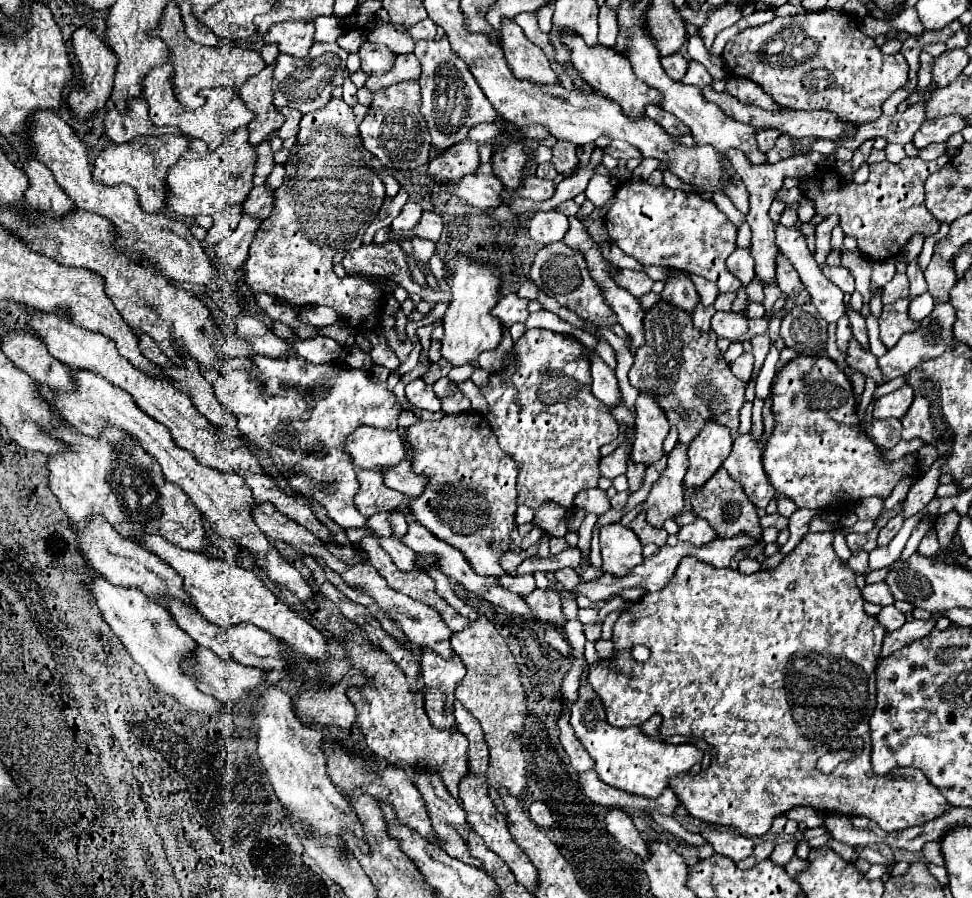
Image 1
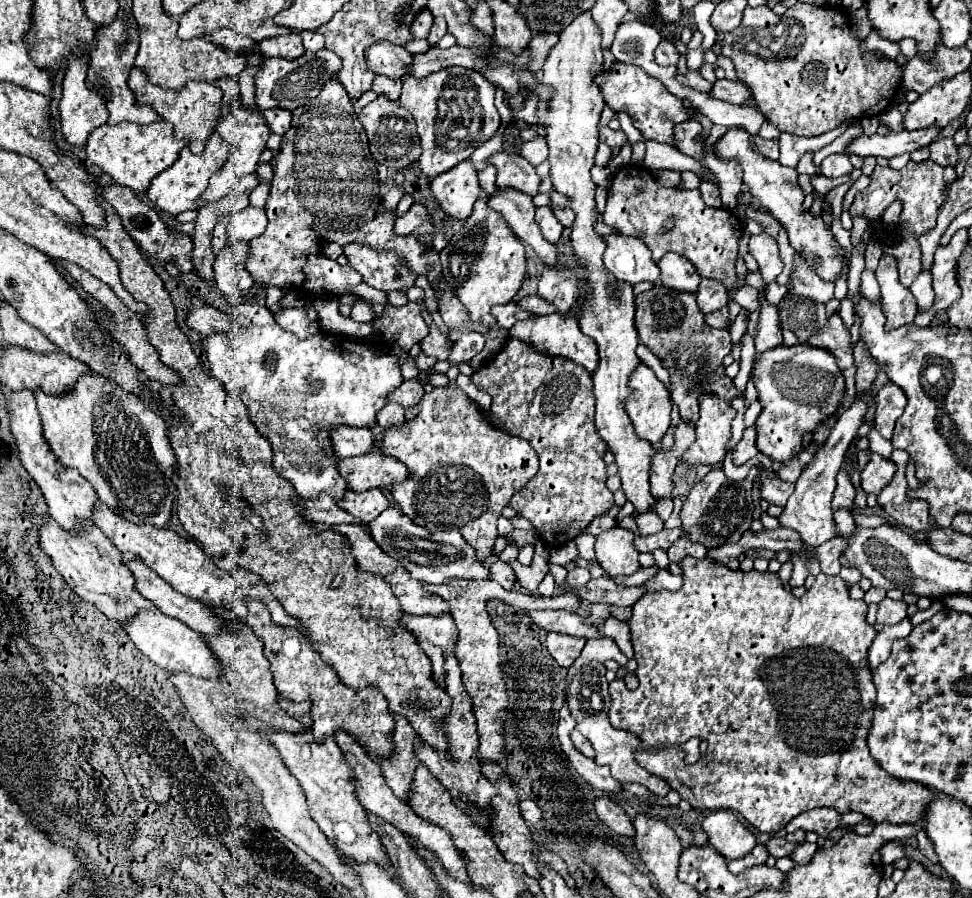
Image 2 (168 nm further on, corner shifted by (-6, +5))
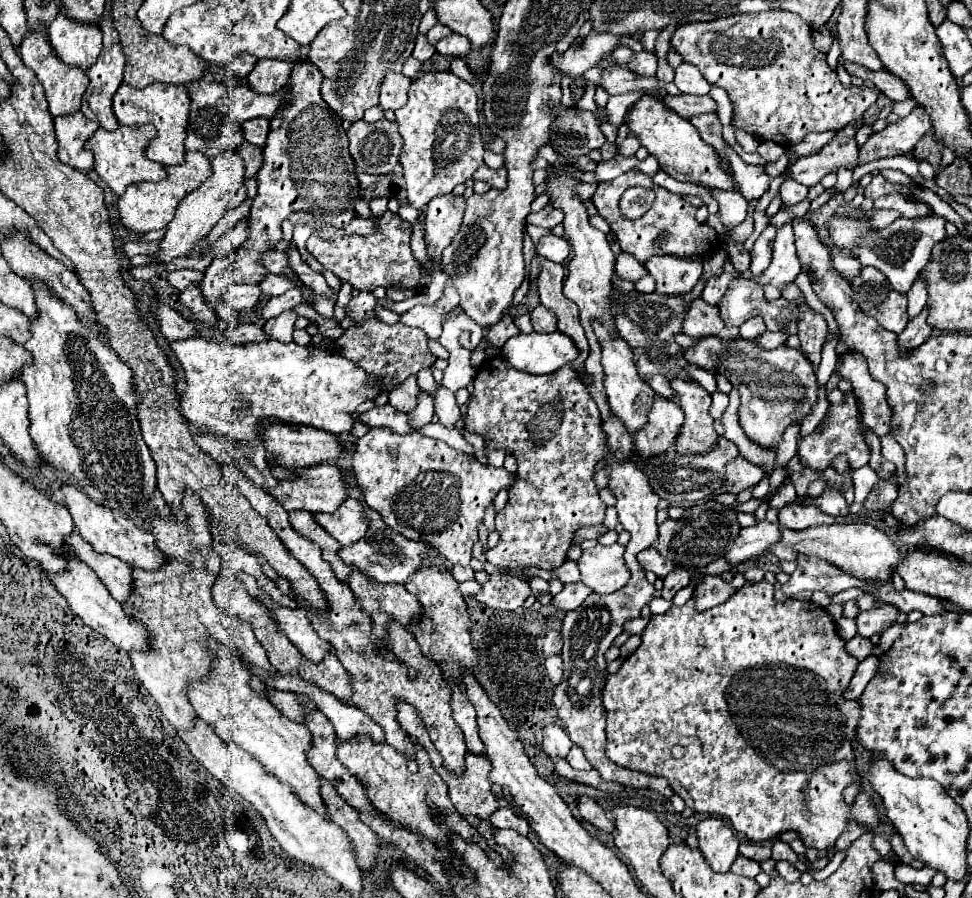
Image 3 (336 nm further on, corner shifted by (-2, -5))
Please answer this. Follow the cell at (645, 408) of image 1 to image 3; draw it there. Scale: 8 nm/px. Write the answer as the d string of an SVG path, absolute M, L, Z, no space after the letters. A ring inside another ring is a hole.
M592 322L592 328L602 342L602 364L604 364L604 372L606 372L604 386L608 392L608 404L610 404L612 412L624 422L624 428L630 434L636 434L636 430L642 430L648 424L648 410L652 408L656 394L640 378L640 374L636 370L636 360L634 360L634 354L632 354L632 348L628 346L628 342L624 342L622 338L612 338L608 334L608 330L604 326L600 326L598 322Z

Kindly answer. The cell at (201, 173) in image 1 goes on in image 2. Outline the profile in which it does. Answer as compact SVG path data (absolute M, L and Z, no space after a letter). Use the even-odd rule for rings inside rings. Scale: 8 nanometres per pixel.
M212 132L212 136L206 140L206 148L200 156L194 156L188 146L182 148L180 158L174 162L174 166L166 168L164 172L160 172L158 176L152 178L152 182L146 190L148 200L154 206L158 206L162 212L172 214L172 216L176 216L184 210L192 210L192 204L196 204L196 196L200 196L200 192L204 192L210 176L224 166L226 156L228 156L228 146L224 144L224 140L220 140L220 136L216 136L216 132Z

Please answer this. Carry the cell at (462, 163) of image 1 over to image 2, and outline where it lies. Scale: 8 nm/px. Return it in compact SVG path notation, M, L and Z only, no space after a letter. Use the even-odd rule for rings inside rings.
M470 160L458 164L452 168L452 172L438 176L430 188L436 204L444 210L446 216L454 220L464 220L472 212L472 206L482 192L474 164Z

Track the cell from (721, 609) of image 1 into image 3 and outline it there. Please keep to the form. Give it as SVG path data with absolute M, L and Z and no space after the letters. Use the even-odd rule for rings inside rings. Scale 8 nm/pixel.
M766 580L762 582L746 582L740 590L736 590L726 602L698 612L694 608L694 598L688 600L682 608L672 606L666 614L652 614L648 626L640 634L642 644L632 652L620 666L616 674L610 674L606 678L606 686L602 690L604 694L604 708L606 708L606 734L608 734L608 744L606 744L606 756L628 770L652 774L666 778L672 786L672 790L690 806L694 812L700 814L710 814L710 816L722 816L732 826L744 834L750 842L768 842L776 840L780 834L786 830L794 830L802 836L806 848L830 848L838 840L842 832L848 830L848 826L854 822L860 828L878 828L880 826L880 816L878 816L878 806L866 792L858 792L856 800L852 804L844 802L842 790L854 782L860 784L862 776L858 774L858 764L856 764L856 754L852 748L852 740L856 736L856 726L860 718L860 702L858 700L844 700L844 690L848 688L858 660L846 652L846 640L838 634L834 620L830 620L828 612L814 602L804 602L804 600L786 600L786 602L776 602L774 598L774 586L768 584ZM814 714L832 714L830 718L816 718Z

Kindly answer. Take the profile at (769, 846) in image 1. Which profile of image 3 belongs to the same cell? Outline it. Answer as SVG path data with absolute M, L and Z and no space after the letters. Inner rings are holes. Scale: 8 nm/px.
M738 856L730 868L732 874L738 874L738 876L746 876L746 878L754 878L756 874L762 872L760 864L756 860L750 860L750 858L744 858L744 856Z

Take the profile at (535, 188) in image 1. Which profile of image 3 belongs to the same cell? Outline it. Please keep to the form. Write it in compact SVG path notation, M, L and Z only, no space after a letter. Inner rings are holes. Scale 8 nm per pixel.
M480 166L476 172L474 172L474 180L484 180L492 186L496 186L496 189L503 190L507 185L508 173L505 167L498 170L492 170L488 166Z

